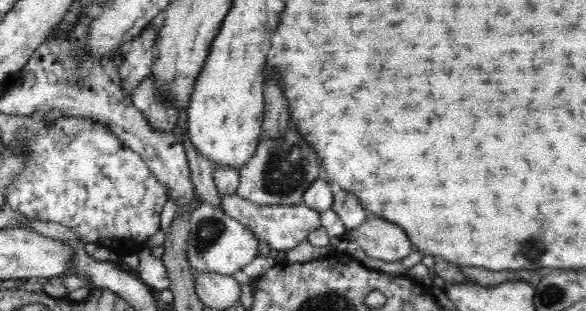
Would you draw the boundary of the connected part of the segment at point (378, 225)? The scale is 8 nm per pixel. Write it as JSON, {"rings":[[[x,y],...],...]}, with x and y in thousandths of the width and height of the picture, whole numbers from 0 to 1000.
{"rings":[[[628,695],[608,740],[601,740],[604,772],[614,785],[618,817],[652,842],[683,842],[706,810],[706,785],[696,752],[645,695]]]}

